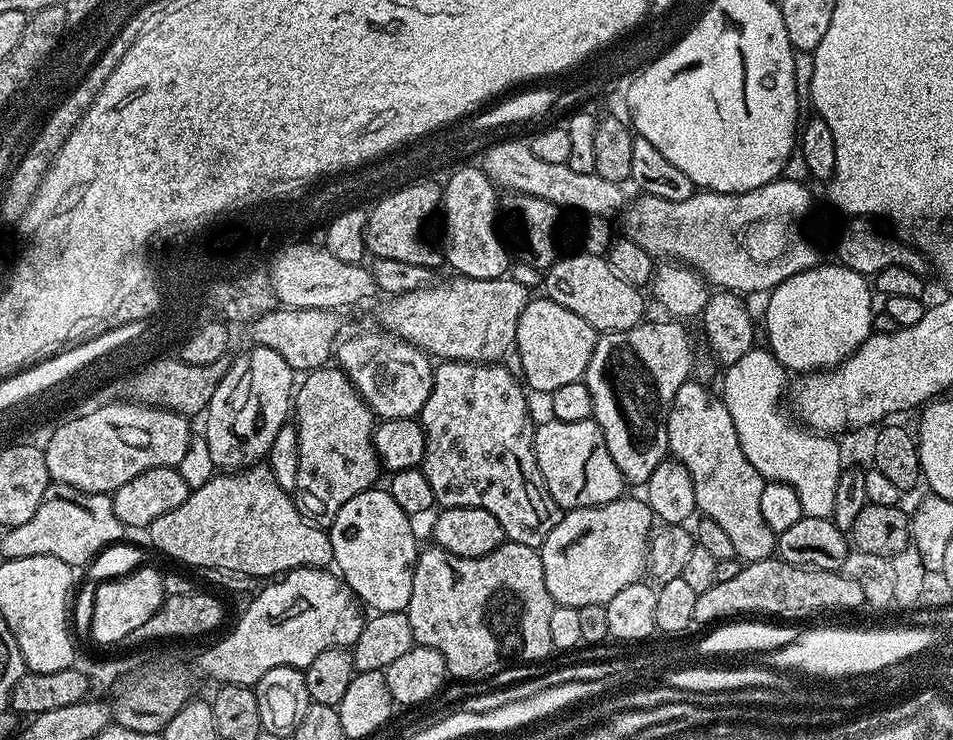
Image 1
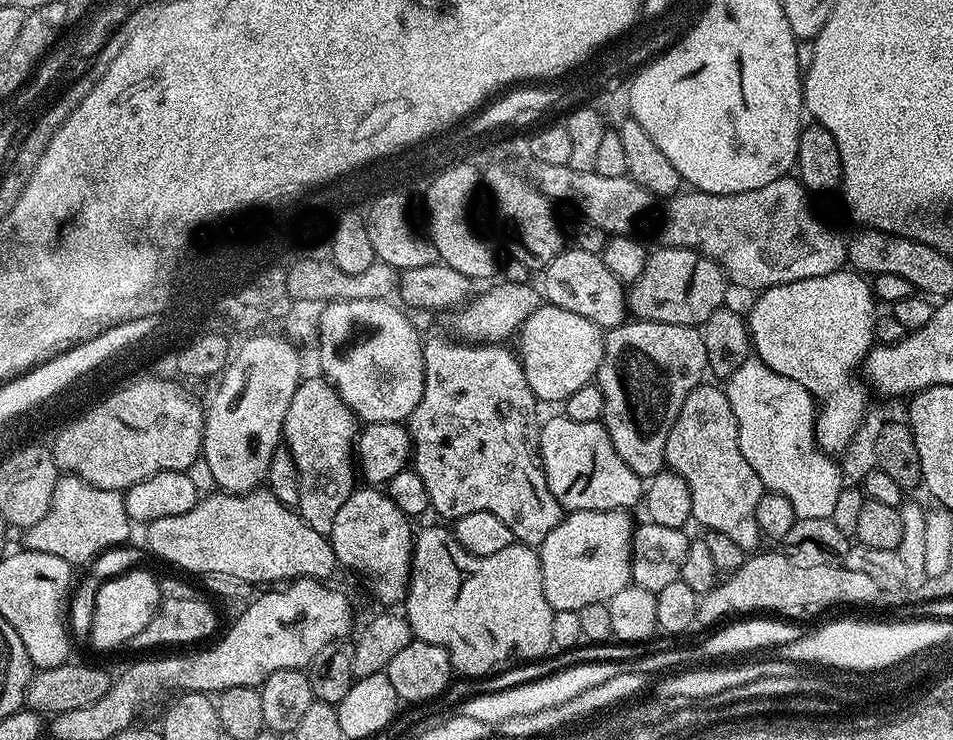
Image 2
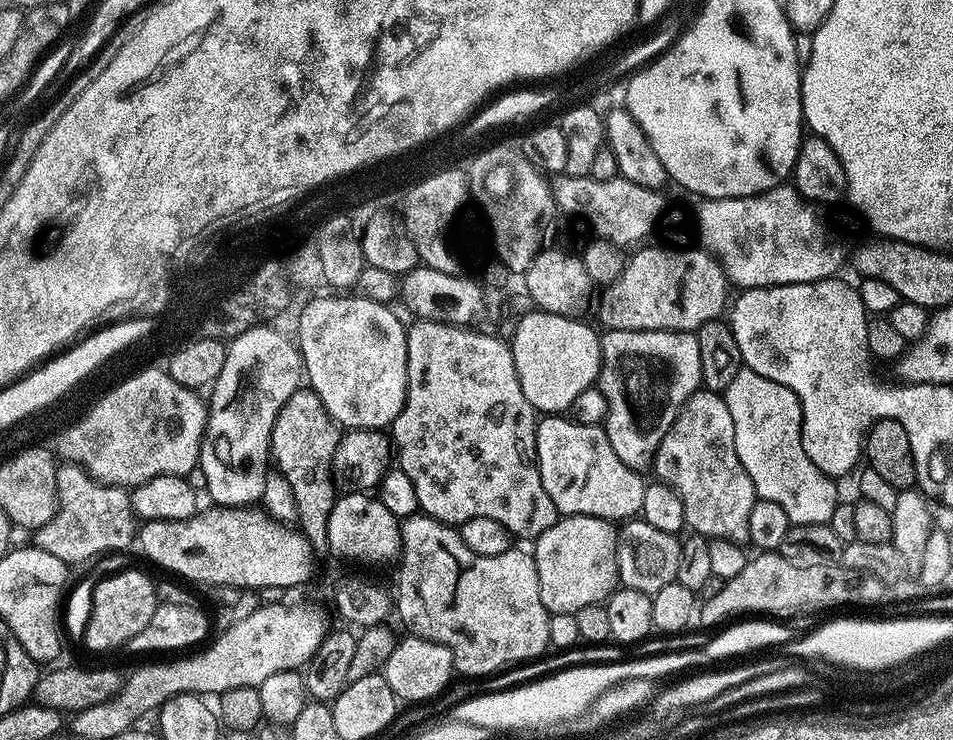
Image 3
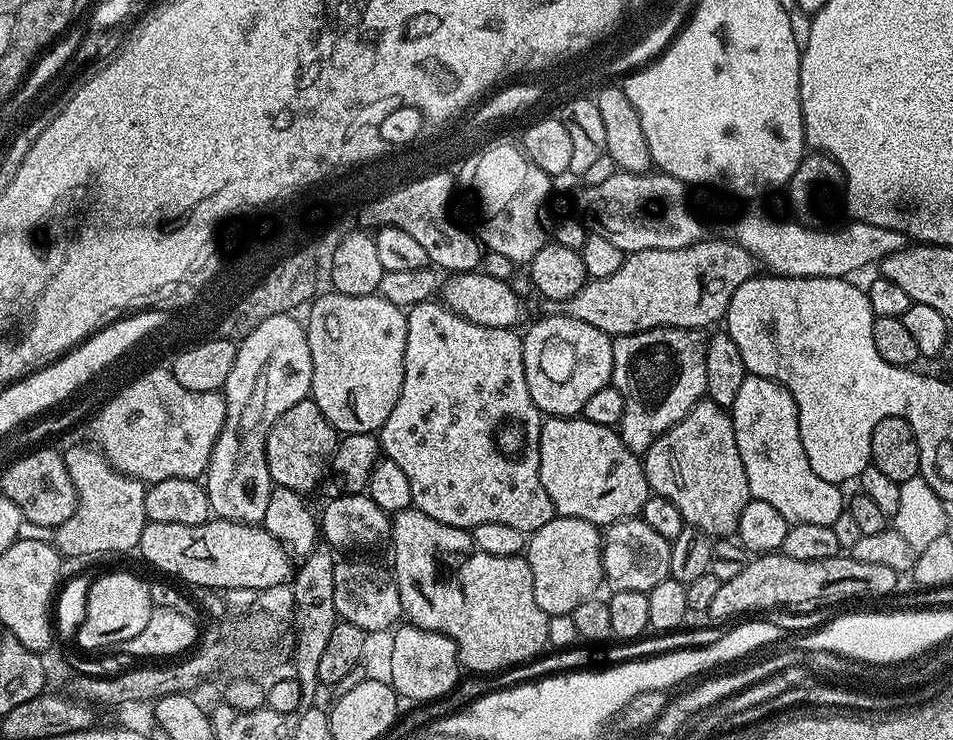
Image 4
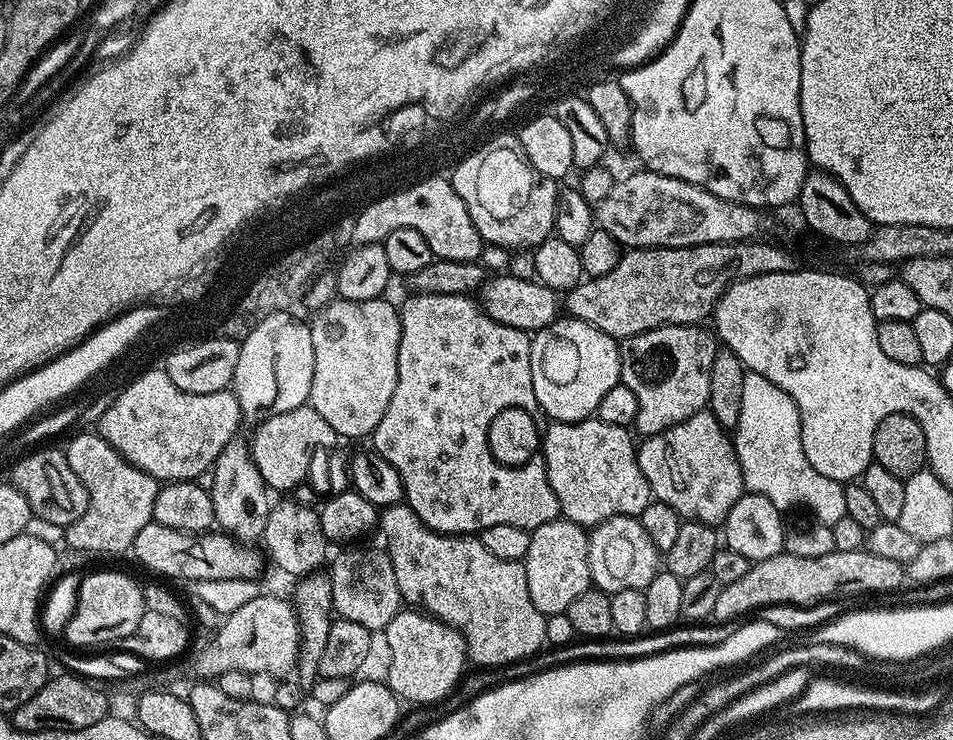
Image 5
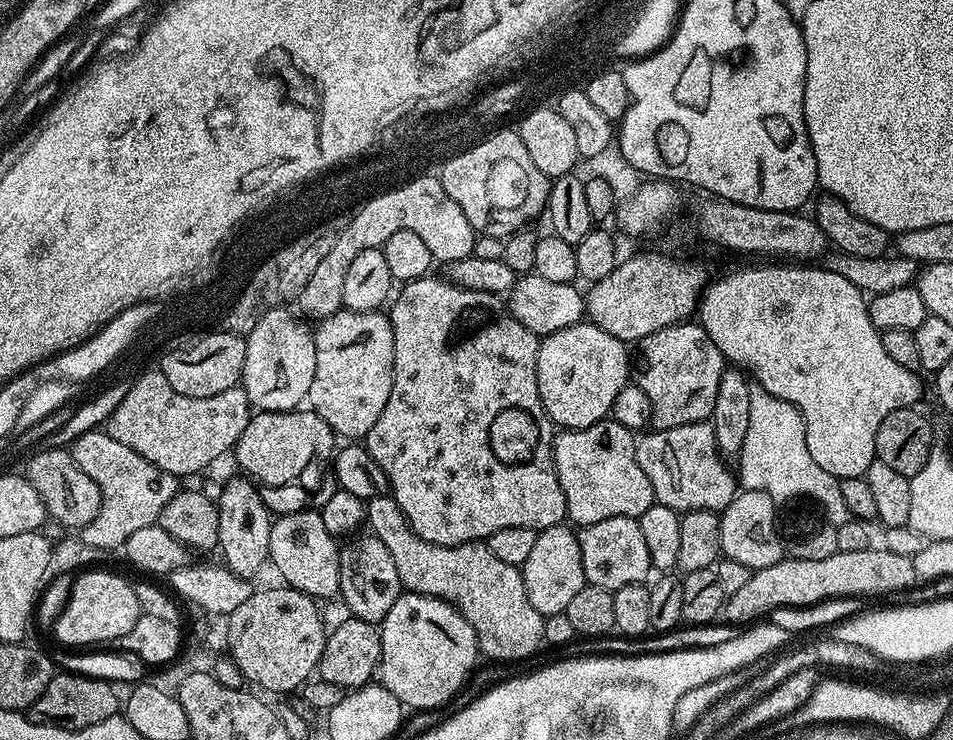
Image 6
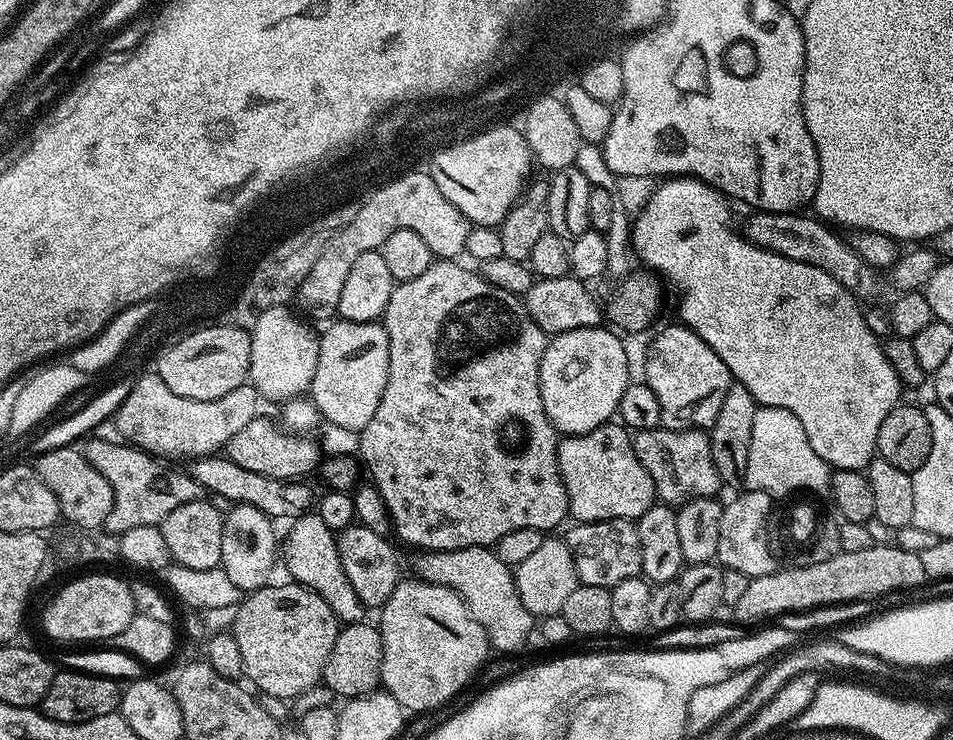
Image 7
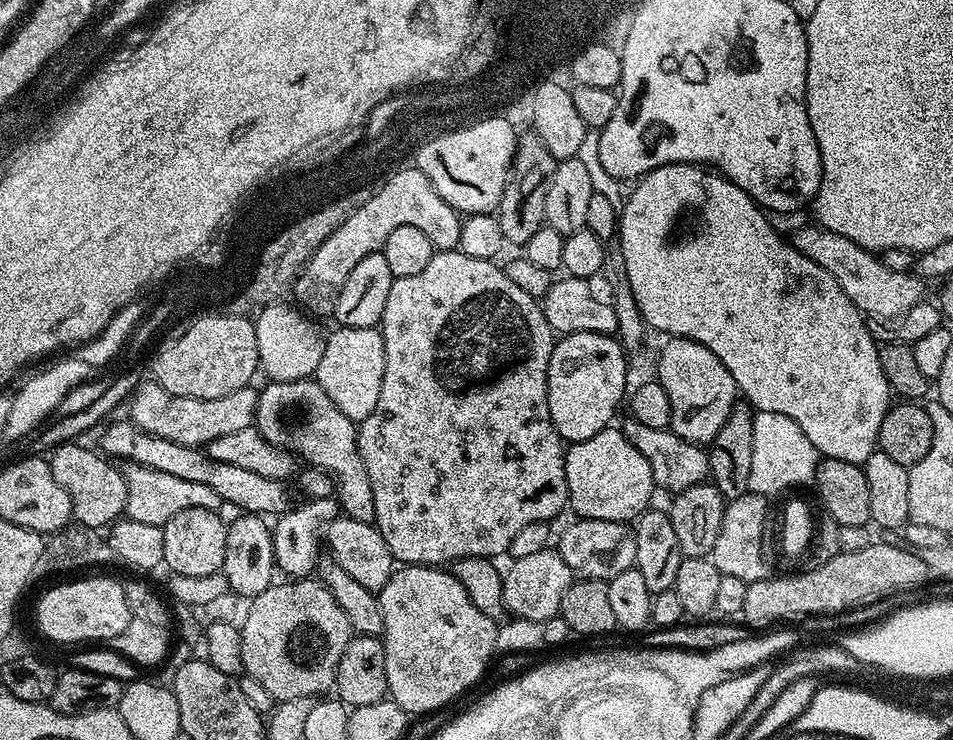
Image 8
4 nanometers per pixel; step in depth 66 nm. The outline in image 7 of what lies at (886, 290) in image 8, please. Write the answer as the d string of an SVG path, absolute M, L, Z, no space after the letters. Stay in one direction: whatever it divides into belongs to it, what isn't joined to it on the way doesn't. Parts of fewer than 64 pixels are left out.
M756 210L751 215L752 217L745 222L744 228L742 224L743 235L747 236L750 242L754 242L771 252L782 254L786 258L794 258L794 262L806 262L810 266L818 266L818 270L826 270L826 274L833 276L842 287L848 289L857 298L865 298L864 296L875 294L877 273L848 245L848 241L843 235L839 236L841 233L835 227L829 226L825 221L812 214L809 214L809 216L800 216L804 214L801 214L799 211L761 212Z

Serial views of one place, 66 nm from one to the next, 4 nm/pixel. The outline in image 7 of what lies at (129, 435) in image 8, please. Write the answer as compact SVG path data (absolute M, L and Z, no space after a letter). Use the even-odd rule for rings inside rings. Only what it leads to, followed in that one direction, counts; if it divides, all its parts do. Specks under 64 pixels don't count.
M217 454L215 456L199 456L196 460L189 460L186 471L204 488L205 493L213 497L221 496L232 504L249 504L262 514L266 514L273 522L291 522L305 512L313 511L314 496L312 500L312 488L303 479L279 480L270 478L266 474L254 474L254 470L245 470L238 466L238 462L229 460L227 455ZM213 492L213 494L212 494ZM216 495L216 496L215 496Z

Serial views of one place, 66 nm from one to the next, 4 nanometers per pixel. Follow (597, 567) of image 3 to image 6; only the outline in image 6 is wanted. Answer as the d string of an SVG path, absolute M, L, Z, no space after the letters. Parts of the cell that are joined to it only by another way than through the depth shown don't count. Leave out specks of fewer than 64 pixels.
M567 523L539 529L534 547L527 556L522 571L526 598L530 598L530 606L534 606L540 616L553 616L564 612L566 606L570 606L574 594L586 587L577 533Z

